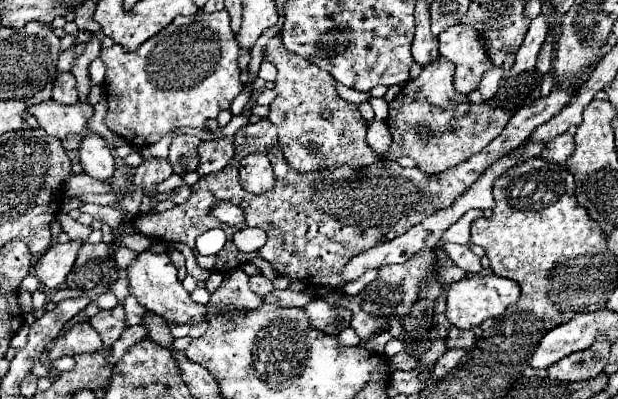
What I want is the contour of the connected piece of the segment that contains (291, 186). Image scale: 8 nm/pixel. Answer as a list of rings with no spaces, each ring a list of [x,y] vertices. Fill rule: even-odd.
[[[557,83],[547,97],[539,97],[533,103],[521,107],[513,119],[509,119],[501,135],[493,139],[489,147],[485,147],[485,151],[473,155],[473,159],[467,163],[437,175],[429,175],[421,169],[403,169],[389,159],[379,159],[369,167],[361,167],[361,171],[353,171],[351,167],[335,167],[333,171],[299,173],[289,167],[289,163],[285,163],[273,123],[261,119],[237,131],[235,159],[221,173],[201,177],[195,185],[191,185],[191,197],[183,205],[175,205],[165,213],[153,211],[149,215],[139,215],[133,225],[139,233],[151,235],[159,241],[181,241],[191,249],[195,249],[195,239],[201,233],[219,227],[227,233],[225,249],[219,251],[211,261],[209,257],[203,257],[195,251],[197,263],[203,269],[227,273],[255,257],[261,257],[275,269],[277,275],[297,279],[309,287],[339,289],[345,285],[341,283],[341,267],[345,267],[353,255],[359,255],[377,243],[395,239],[397,235],[409,231],[409,227],[433,215],[433,211],[449,207],[449,203],[453,203],[453,199],[457,199],[457,195],[461,195],[461,191],[465,191],[465,187],[469,187],[469,183],[473,183],[473,179],[477,179],[477,175],[481,175],[481,171],[485,171],[485,167],[489,167],[497,155],[507,155],[525,143],[531,131],[557,115],[569,103],[569,99],[569,87],[561,87]],[[249,153],[265,153],[271,159],[277,177],[275,189],[263,195],[253,195],[239,185],[239,159]],[[221,201],[229,201],[241,207],[245,213],[245,225],[231,227],[219,221],[211,209]],[[245,227],[259,227],[267,233],[267,243],[255,253],[241,253],[233,243],[233,235]]]

